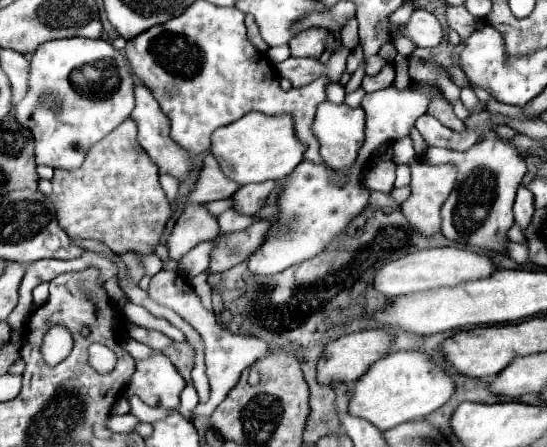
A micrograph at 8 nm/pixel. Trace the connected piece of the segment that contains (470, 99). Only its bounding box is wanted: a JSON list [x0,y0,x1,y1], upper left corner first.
[461,87,487,111]

